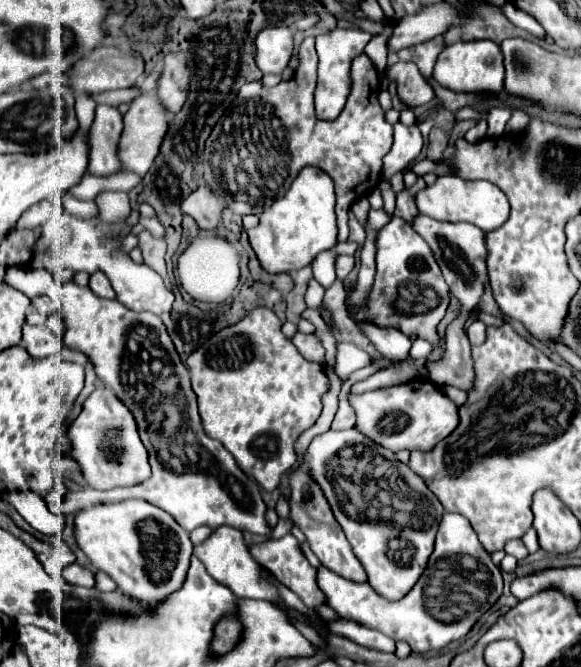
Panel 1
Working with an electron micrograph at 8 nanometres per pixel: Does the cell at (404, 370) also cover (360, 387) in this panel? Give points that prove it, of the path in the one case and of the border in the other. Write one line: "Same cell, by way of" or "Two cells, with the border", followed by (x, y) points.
Same cell, by way of (382, 376)

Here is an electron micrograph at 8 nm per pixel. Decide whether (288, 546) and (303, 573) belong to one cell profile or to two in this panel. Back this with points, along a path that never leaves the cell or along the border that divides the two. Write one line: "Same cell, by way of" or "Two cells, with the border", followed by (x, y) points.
Same cell, by way of (298, 570)

